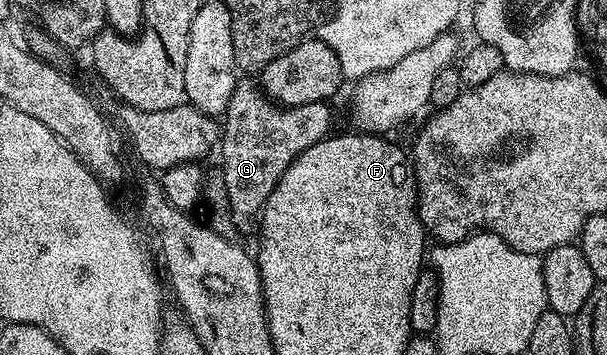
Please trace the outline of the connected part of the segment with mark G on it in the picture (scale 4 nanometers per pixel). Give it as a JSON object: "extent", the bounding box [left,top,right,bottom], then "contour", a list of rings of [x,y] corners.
{"extent":[220,79,334,233],"contour":[[[246,79],[239,80],[238,85],[232,91],[232,95],[228,99],[228,107],[224,114],[224,120],[220,125],[220,149],[222,147],[222,175],[220,175],[220,182],[224,190],[224,201],[230,204],[230,221],[242,233],[250,233],[259,228],[262,210],[266,207],[266,200],[268,195],[272,195],[272,191],[276,187],[276,183],[284,175],[284,171],[288,171],[288,167],[296,158],[304,151],[308,151],[308,147],[312,147],[316,143],[320,143],[324,138],[331,136],[334,125],[334,113],[329,108],[331,107],[327,102],[317,101],[316,103],[308,103],[307,105],[287,105],[285,107],[278,104],[276,101],[271,101],[266,96],[265,92],[257,84],[254,85]]]}

